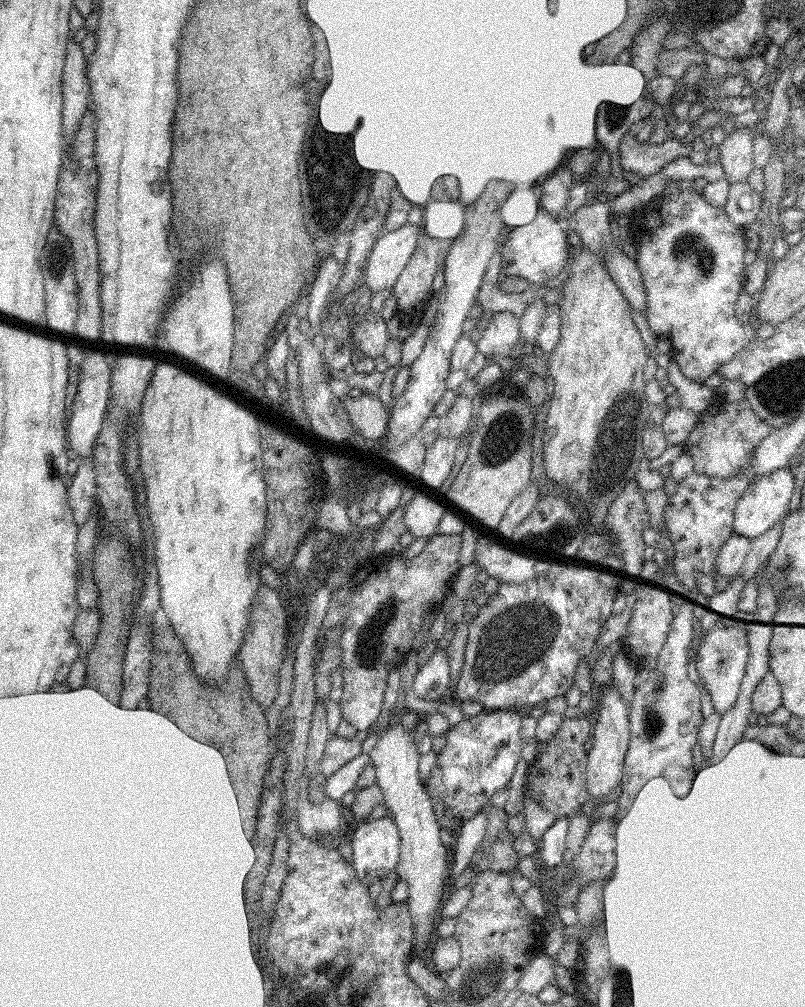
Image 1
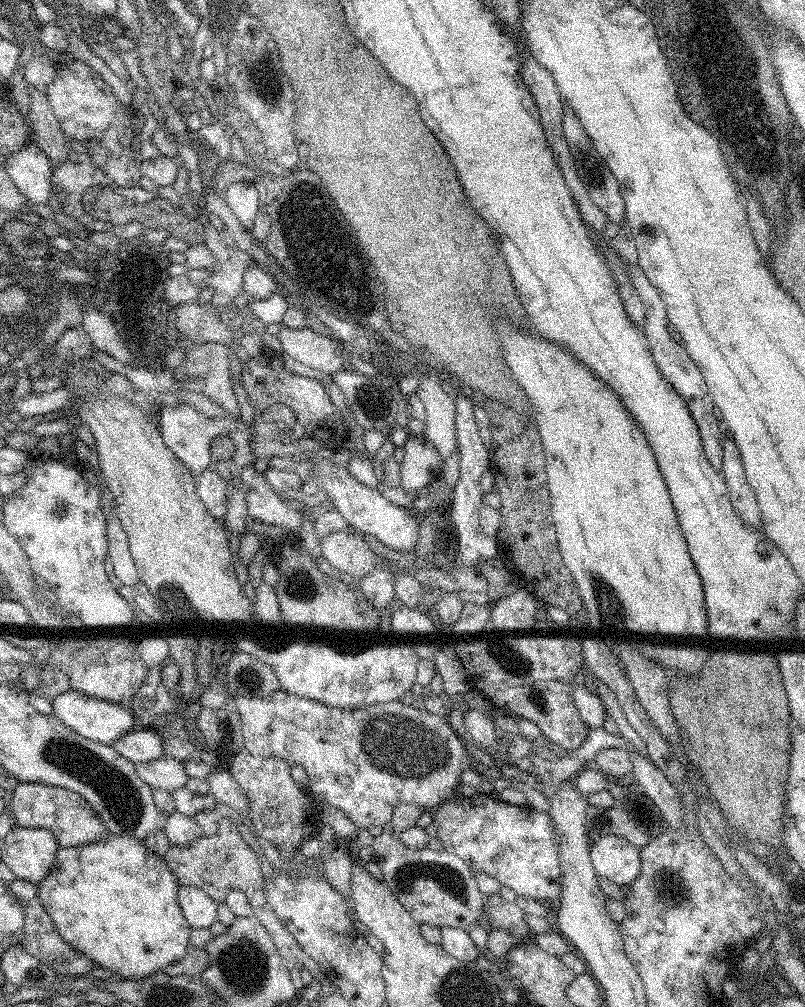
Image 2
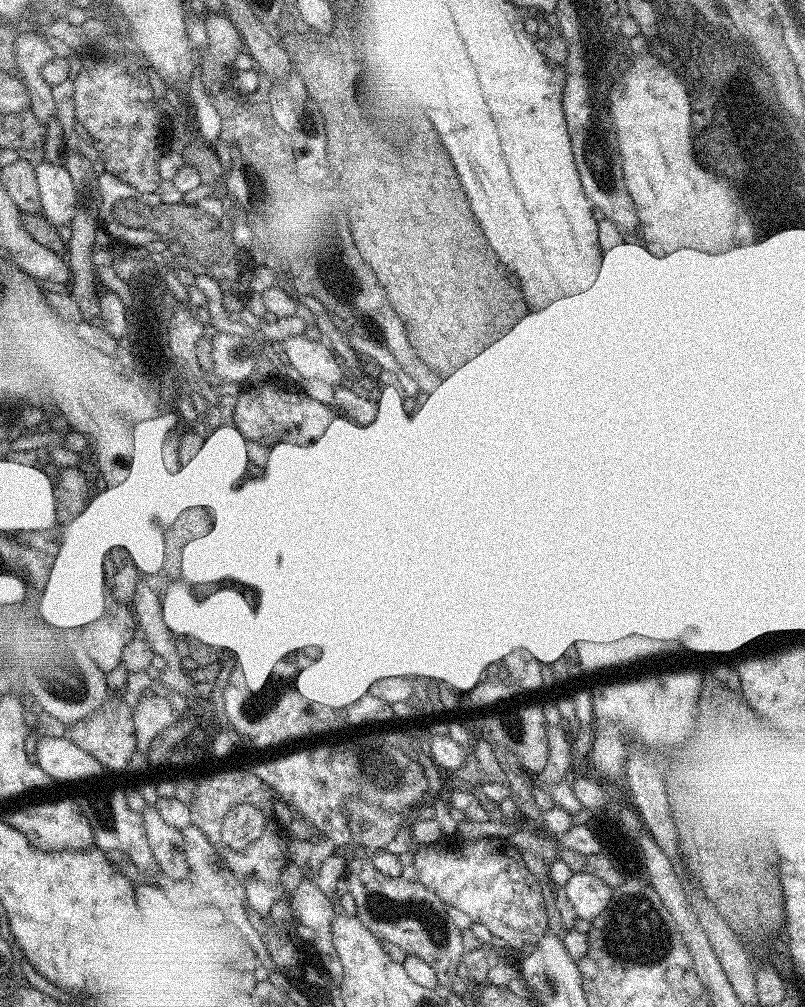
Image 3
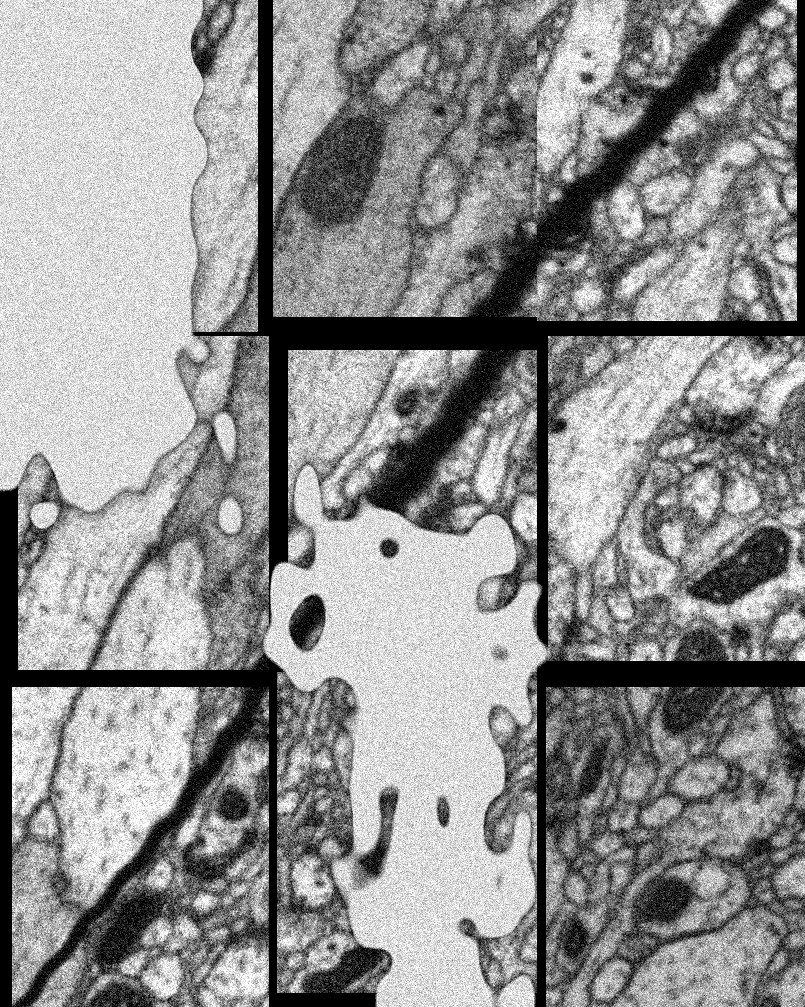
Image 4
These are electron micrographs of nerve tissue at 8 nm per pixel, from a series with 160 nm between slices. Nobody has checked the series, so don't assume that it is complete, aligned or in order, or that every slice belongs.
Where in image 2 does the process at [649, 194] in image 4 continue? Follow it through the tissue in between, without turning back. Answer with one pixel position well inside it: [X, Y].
[0, 191]

